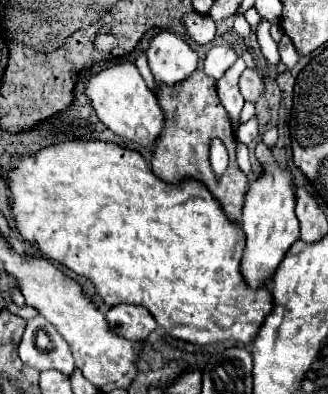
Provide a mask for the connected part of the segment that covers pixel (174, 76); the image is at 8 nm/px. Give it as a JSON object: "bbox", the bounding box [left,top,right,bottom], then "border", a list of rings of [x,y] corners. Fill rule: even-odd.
{"bbox":[146,31,198,85],"border":[[[158,31],[146,51],[150,71],[156,81],[176,85],[190,77],[198,67],[196,51],[172,31]]]}

